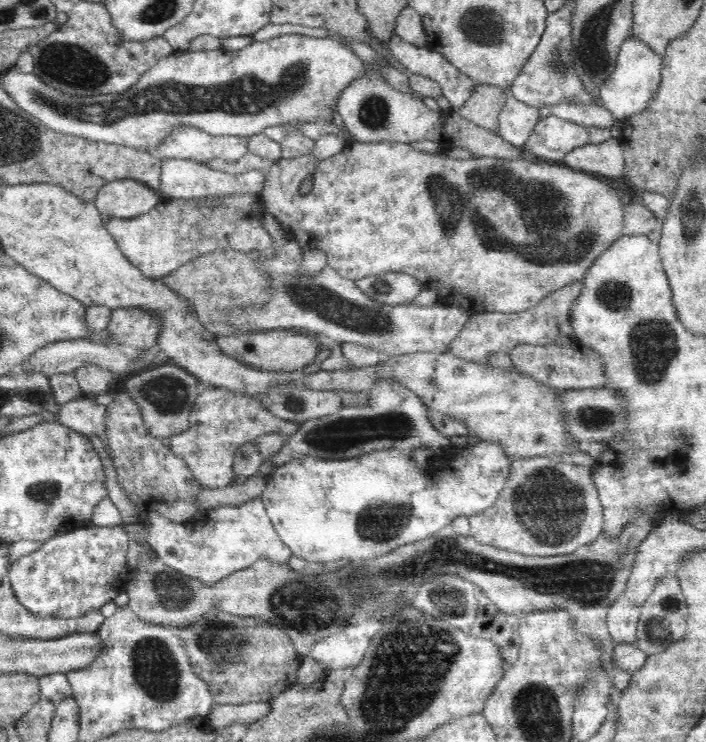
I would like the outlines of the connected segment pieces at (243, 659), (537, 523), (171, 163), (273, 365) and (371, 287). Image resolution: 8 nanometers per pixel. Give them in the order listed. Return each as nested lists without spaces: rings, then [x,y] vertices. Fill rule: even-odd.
[[[217,613],[213,622],[204,616],[178,632],[194,673],[208,684],[214,704],[270,701],[296,684],[303,656],[298,656],[283,628],[259,617]]]
[[[534,456],[512,461],[509,469],[508,480],[496,504],[469,517],[471,537],[474,540],[526,556],[547,557],[572,554],[602,534],[603,506],[588,467],[546,456]]]
[[[165,159],[161,167],[160,197],[163,199],[198,199],[236,194],[262,194],[266,173],[248,170],[244,174],[231,174],[209,168],[202,163],[183,159]]]
[[[274,329],[268,332],[255,334],[246,332],[238,336],[216,335],[216,342],[221,351],[230,358],[247,364],[250,368],[268,371],[298,371],[307,364],[321,359],[325,351],[319,347],[319,342],[311,335],[306,336],[294,329]]]
[[[401,272],[367,276],[355,283],[370,299],[389,305],[410,303],[424,289],[414,276]]]

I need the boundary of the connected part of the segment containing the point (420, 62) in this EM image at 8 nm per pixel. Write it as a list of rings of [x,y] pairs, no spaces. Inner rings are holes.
[[[393,31],[389,38],[388,47],[390,54],[408,71],[435,80],[441,86],[442,95],[448,98],[453,110],[461,109],[470,98],[473,88],[477,87],[478,82],[475,83],[468,75],[460,72],[444,55],[428,46],[417,47],[408,44],[396,31]]]

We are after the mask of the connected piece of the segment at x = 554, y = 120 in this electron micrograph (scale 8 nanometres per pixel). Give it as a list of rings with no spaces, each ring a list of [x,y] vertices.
[[[550,115],[539,117],[534,133],[523,150],[538,158],[562,160],[574,148],[589,144],[588,129],[580,124]]]

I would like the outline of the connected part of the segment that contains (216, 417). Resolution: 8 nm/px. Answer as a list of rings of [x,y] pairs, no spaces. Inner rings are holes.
[[[212,387],[197,396],[190,410],[189,427],[180,434],[170,437],[170,449],[177,457],[186,461],[186,467],[192,471],[194,479],[203,487],[226,488],[237,483],[234,480],[234,454],[238,446],[254,441],[260,435],[278,433],[278,435],[293,435],[300,424],[294,420],[282,420],[272,414],[266,407],[253,398],[252,395],[234,395],[225,388]]]

